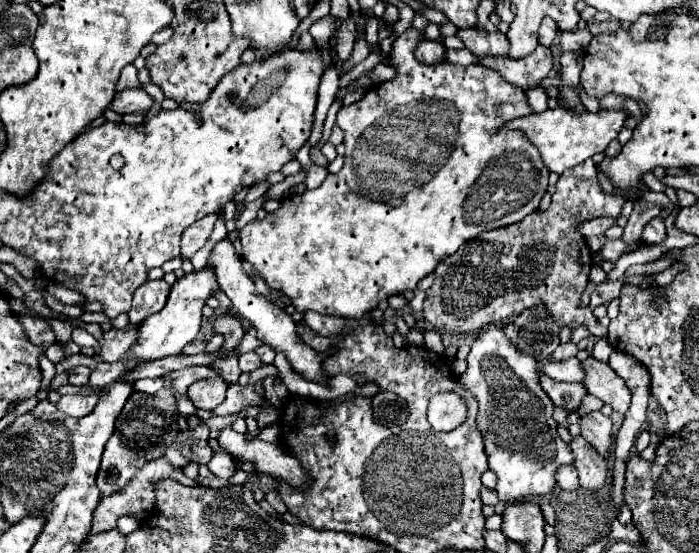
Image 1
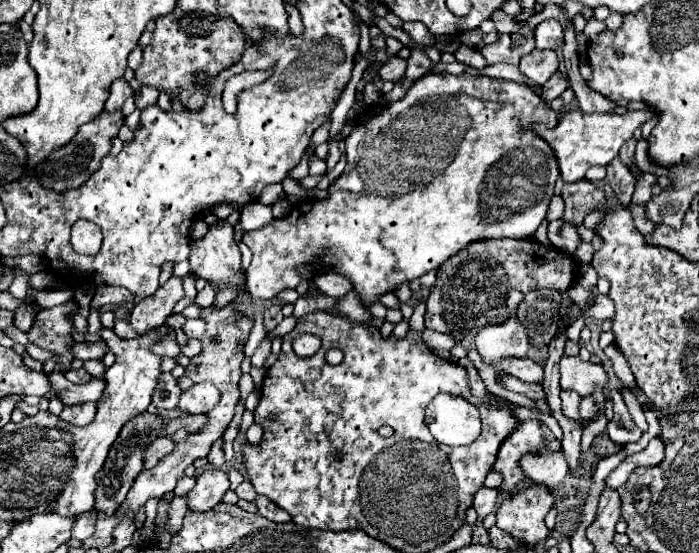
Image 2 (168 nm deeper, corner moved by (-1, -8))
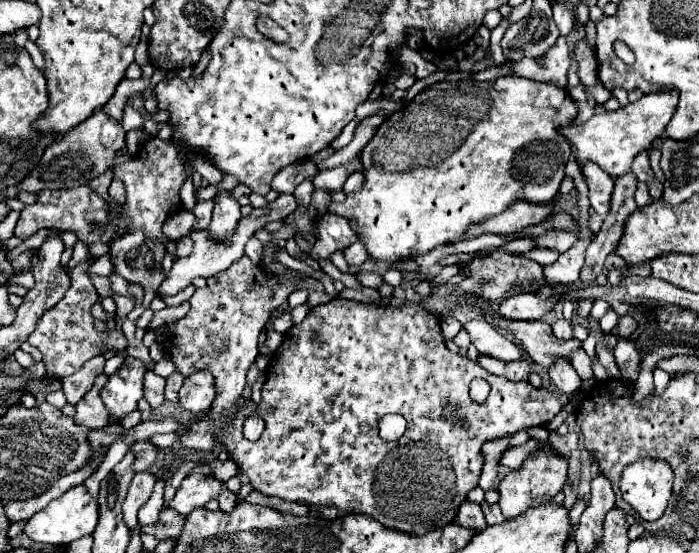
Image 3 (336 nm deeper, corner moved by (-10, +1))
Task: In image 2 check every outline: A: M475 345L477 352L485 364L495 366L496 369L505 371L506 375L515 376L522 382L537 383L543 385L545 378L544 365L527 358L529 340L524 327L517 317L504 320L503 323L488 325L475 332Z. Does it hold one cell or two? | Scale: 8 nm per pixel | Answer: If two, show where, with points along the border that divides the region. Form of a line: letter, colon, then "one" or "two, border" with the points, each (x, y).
A: two, border (526, 358), (503, 359), (495, 366)

